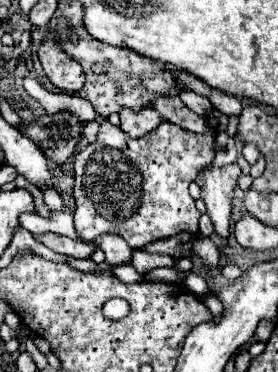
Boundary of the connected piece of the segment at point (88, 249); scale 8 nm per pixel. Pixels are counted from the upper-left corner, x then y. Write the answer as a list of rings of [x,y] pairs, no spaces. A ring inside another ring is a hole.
[[[57,234],[37,236],[37,240],[41,240],[53,252],[59,252],[59,254],[65,254],[65,256],[73,256],[73,258],[79,258],[79,260],[91,260],[93,252],[97,250],[95,246],[89,246],[85,242],[71,240],[71,238],[65,238],[65,236],[57,236]]]

